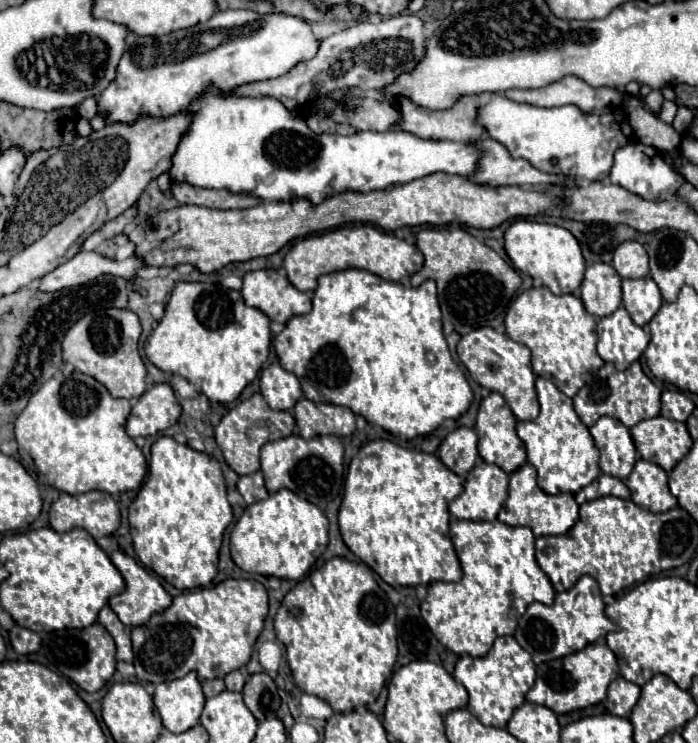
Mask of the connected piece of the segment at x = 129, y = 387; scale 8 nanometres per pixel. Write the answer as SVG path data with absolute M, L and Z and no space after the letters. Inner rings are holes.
M110 308L104 312L90 312L66 332L62 340L64 362L96 378L114 398L138 398L146 390L146 366L138 354L140 332L138 316L130 310Z

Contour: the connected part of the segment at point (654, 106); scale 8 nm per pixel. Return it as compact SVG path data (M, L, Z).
M652 90L652 92L644 98L644 102L648 104L648 108L650 108L652 112L658 112L660 106L662 106L662 102L664 102L664 96L662 96L660 90Z

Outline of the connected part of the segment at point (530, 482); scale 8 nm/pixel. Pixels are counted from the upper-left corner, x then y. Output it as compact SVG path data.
M530 464L520 466L510 474L510 486L508 486L508 498L498 514L498 520L508 526L528 526L534 536L558 536L566 534L578 518L578 504L574 500L574 494L546 494L536 484L536 468Z

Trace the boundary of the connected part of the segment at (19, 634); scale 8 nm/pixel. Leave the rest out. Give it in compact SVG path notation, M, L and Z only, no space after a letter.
M14 626L8 632L8 638L10 638L12 648L18 654L32 654L40 648L40 636L28 628L22 628L22 626Z

